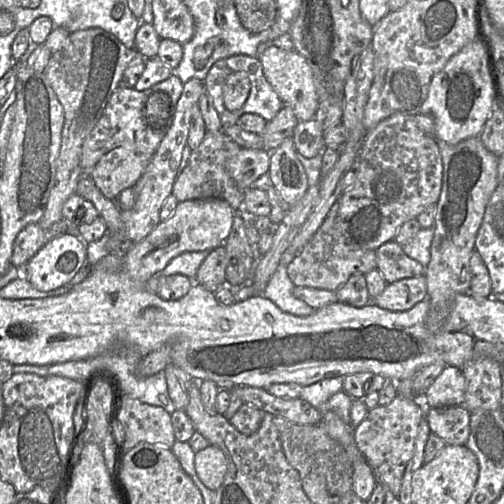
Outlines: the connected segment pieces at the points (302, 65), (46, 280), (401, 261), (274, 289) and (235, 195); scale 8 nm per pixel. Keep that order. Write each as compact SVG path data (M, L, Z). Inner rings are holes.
M269 46L258 56L263 73L283 105L289 106L298 121L309 121L315 118L319 106L319 97L313 80L311 67L306 59L295 50L287 51L276 46Z
M63 233L45 244L21 269L37 290L49 292L68 284L87 263L87 243Z
M394 240L381 245L376 251L377 269L387 284L401 279L424 275L425 267L408 257Z
M280 263L265 285L262 295L282 311L296 316L311 315L315 309L294 295L294 284L289 279L286 265Z
M206 131L201 144L191 152L185 168L176 177L172 195L178 202L201 198L221 198L227 201L235 211L242 211L245 189L238 186L227 170L228 160L241 149L224 131Z

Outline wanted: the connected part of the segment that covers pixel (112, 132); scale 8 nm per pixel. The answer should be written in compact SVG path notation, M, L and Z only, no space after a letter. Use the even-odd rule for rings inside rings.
M174 74L144 91L137 91L134 87L119 87L108 100L102 115L82 145L82 176L89 175L103 155L118 147L152 157L171 127L182 89L183 83Z

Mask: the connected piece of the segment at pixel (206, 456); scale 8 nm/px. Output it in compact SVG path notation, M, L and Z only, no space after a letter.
M210 444L196 452L194 465L197 476L208 489L220 488L228 470L226 456L220 448Z

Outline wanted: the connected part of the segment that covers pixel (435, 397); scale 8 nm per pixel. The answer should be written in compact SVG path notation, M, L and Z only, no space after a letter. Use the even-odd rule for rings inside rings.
M446 366L427 388L421 401L426 408L460 406L464 402L465 389L463 371Z

